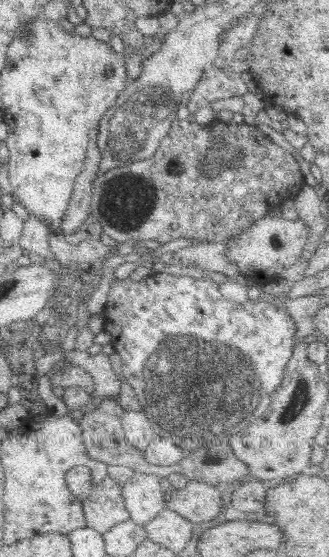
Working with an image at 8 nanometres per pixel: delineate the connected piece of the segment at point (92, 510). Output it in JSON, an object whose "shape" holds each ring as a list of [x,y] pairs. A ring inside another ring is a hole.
{"shape":[[[95,492],[88,501],[83,502],[83,512],[89,528],[106,533],[113,525],[130,519],[124,500],[112,500]]]}

